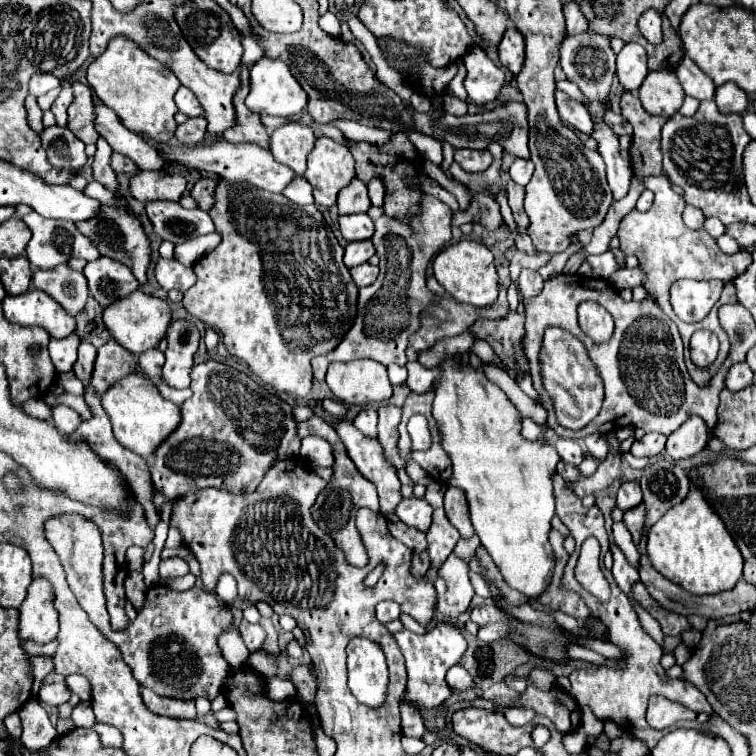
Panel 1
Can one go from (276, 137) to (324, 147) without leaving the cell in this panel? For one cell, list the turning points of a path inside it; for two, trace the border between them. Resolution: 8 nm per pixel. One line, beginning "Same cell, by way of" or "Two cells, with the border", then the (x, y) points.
Two cells, with the border (303, 175), (305, 173), (305, 170), (307, 169), (308, 155), (311, 153), (311, 150), (315, 145), (317, 135)

